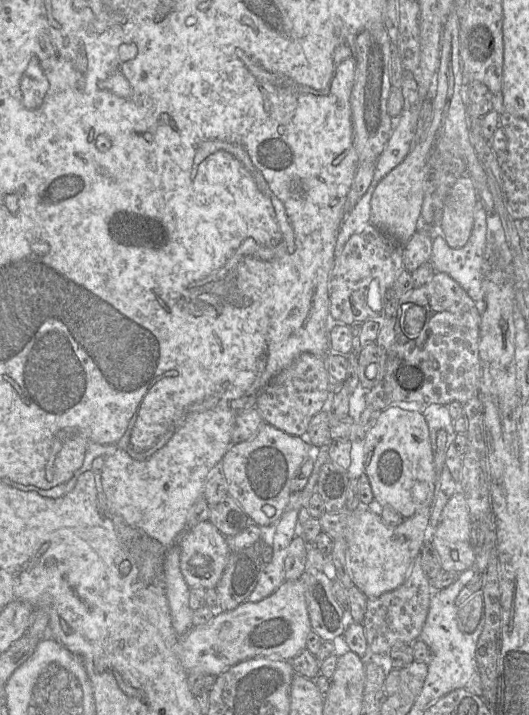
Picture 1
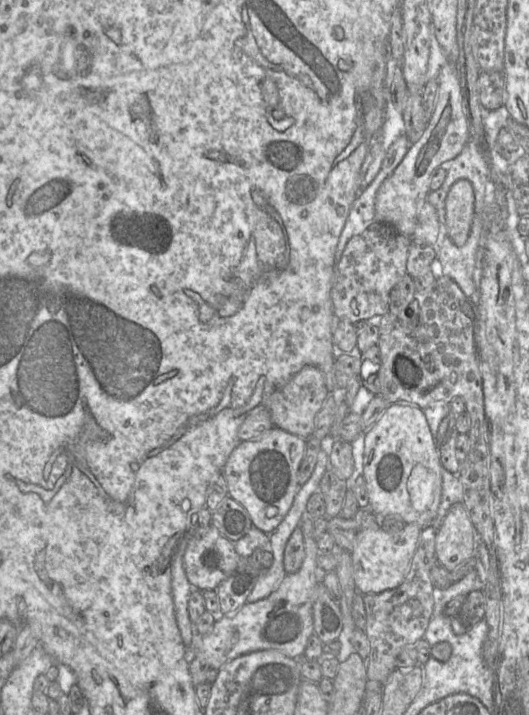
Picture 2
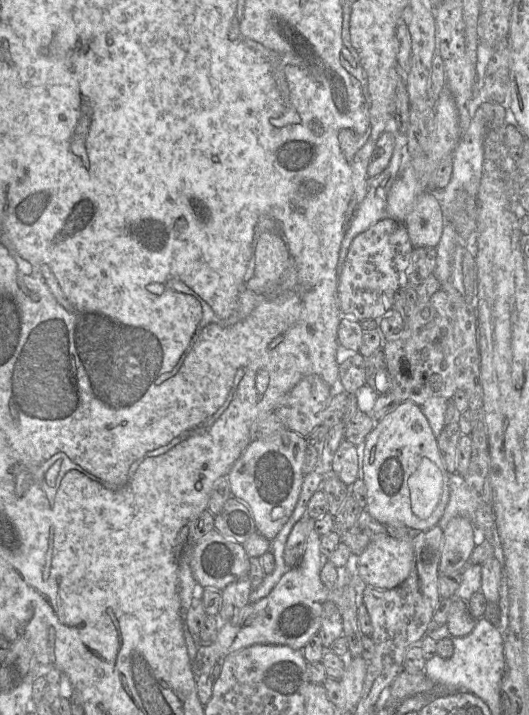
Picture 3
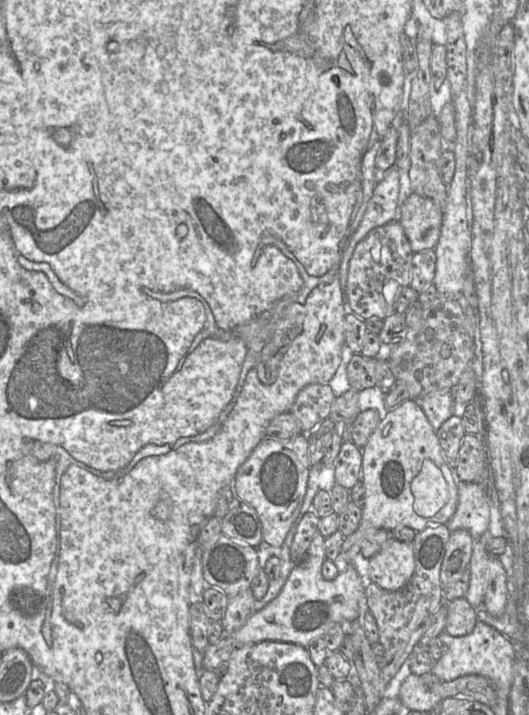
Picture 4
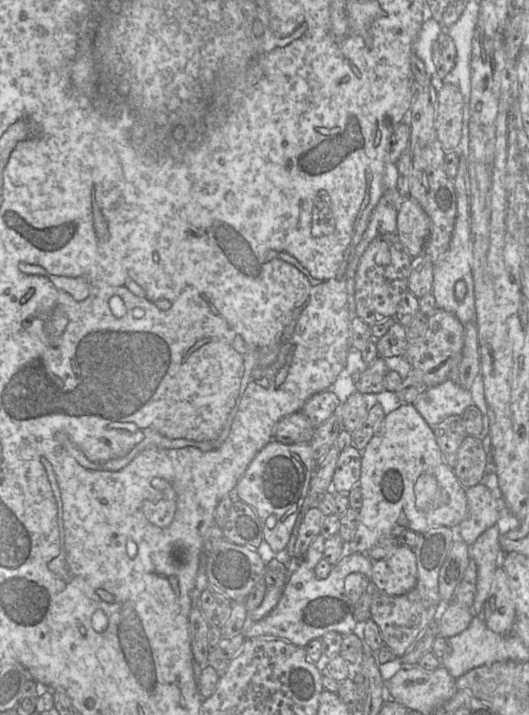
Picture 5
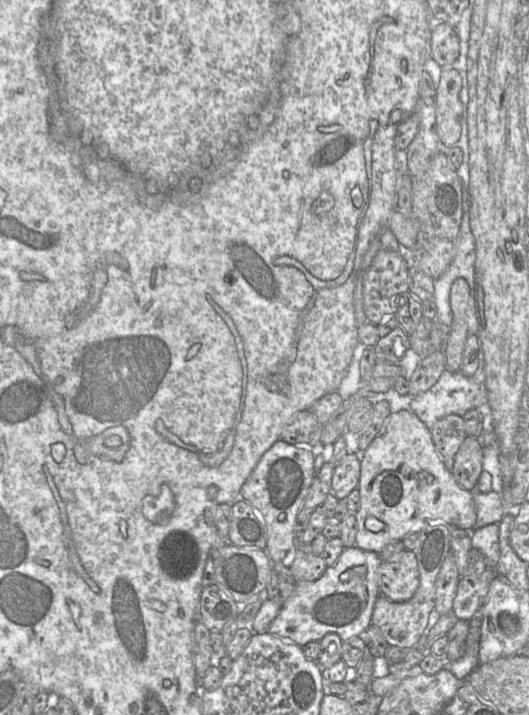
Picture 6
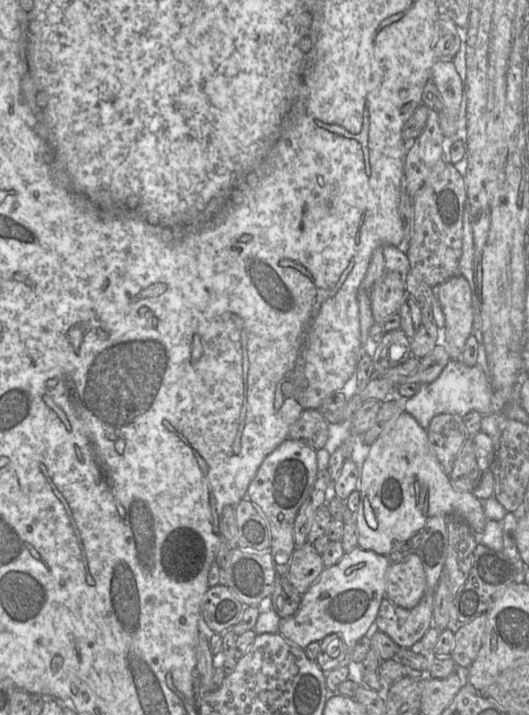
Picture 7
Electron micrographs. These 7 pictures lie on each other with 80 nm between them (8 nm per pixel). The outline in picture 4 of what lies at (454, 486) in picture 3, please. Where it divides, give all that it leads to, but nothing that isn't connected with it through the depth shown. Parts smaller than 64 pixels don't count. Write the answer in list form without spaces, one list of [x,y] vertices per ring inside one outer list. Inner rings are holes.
[[[459,480],[457,485],[458,506],[446,526],[450,532],[465,529],[476,541],[490,526],[489,496],[484,484]]]

